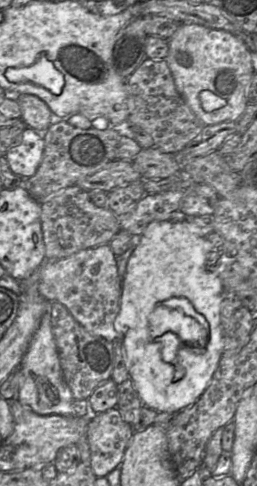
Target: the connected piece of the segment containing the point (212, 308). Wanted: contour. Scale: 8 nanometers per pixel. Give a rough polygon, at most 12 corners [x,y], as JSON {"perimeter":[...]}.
{"perimeter":[[186,219],[153,221],[115,329],[143,405],[178,413],[223,356],[225,290]]}

